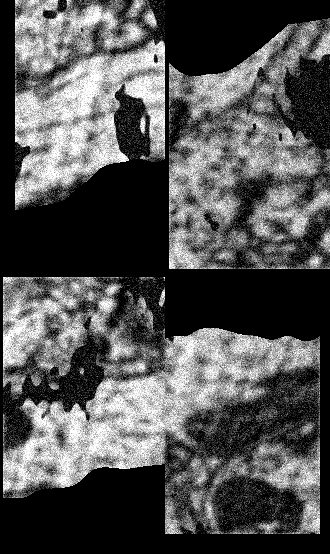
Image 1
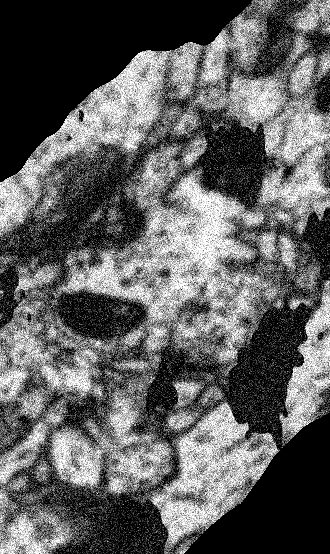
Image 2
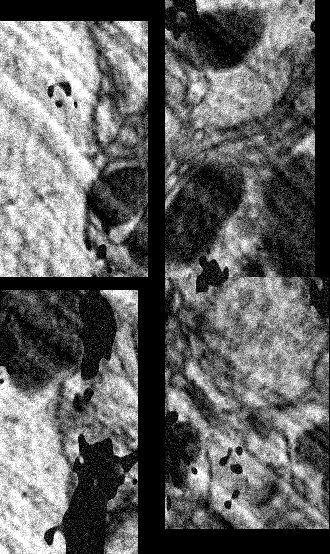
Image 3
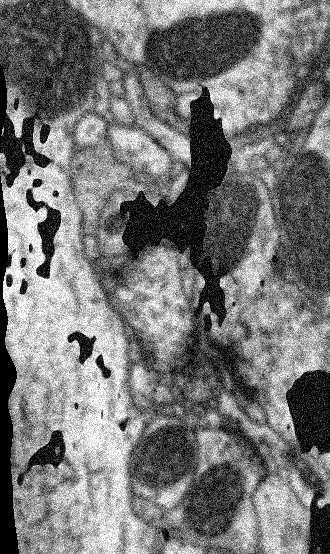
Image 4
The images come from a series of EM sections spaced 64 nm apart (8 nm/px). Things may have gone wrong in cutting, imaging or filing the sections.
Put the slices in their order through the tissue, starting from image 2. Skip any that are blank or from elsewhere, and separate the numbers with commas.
2, 1, 3, 4

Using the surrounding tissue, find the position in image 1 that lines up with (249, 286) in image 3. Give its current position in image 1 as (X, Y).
(197, 185)

